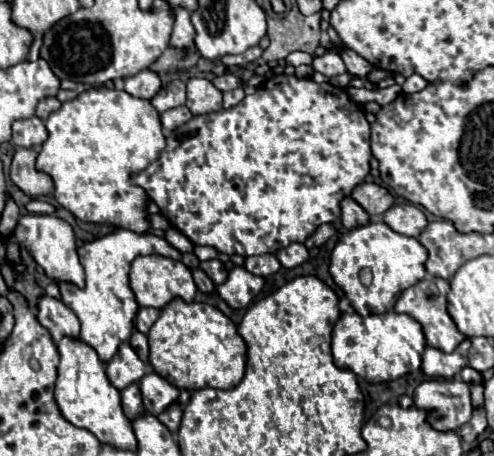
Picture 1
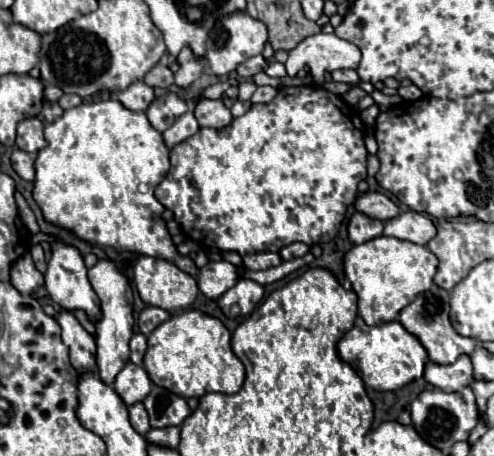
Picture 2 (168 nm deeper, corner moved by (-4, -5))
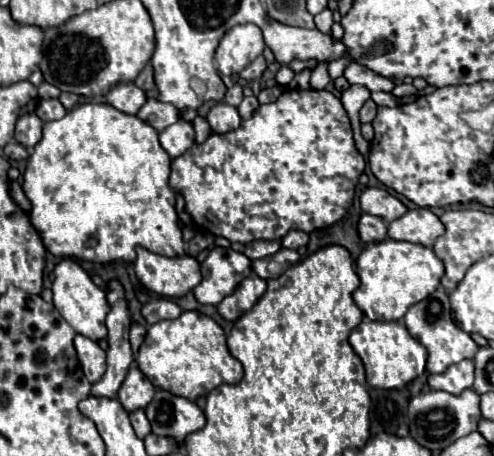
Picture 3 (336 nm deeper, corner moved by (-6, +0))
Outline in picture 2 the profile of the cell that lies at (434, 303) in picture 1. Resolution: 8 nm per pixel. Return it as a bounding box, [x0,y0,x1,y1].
[399,286,477,364]

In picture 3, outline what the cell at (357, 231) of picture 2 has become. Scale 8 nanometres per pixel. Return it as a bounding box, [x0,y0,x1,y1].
[359,213,387,243]

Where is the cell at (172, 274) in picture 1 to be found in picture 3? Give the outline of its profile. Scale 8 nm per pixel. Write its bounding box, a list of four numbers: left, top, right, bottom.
[135,247,201,299]

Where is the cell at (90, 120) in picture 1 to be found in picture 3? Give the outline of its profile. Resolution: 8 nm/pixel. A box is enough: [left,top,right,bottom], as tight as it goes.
[23,103,185,261]

